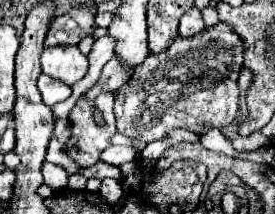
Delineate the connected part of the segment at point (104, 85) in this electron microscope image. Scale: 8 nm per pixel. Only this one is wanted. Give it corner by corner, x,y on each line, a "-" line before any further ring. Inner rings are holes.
112,57
110,63
104,65
100,79
98,79
96,85
94,85
96,91
94,91
94,89
88,89
88,91
86,91
86,97
88,97
88,99
94,99
94,97
98,97
98,95
104,93
104,91
118,91
124,83
128,83
128,81
126,81
126,73
122,71
122,67
120,67
118,63
120,63
120,61
118,61
116,57

